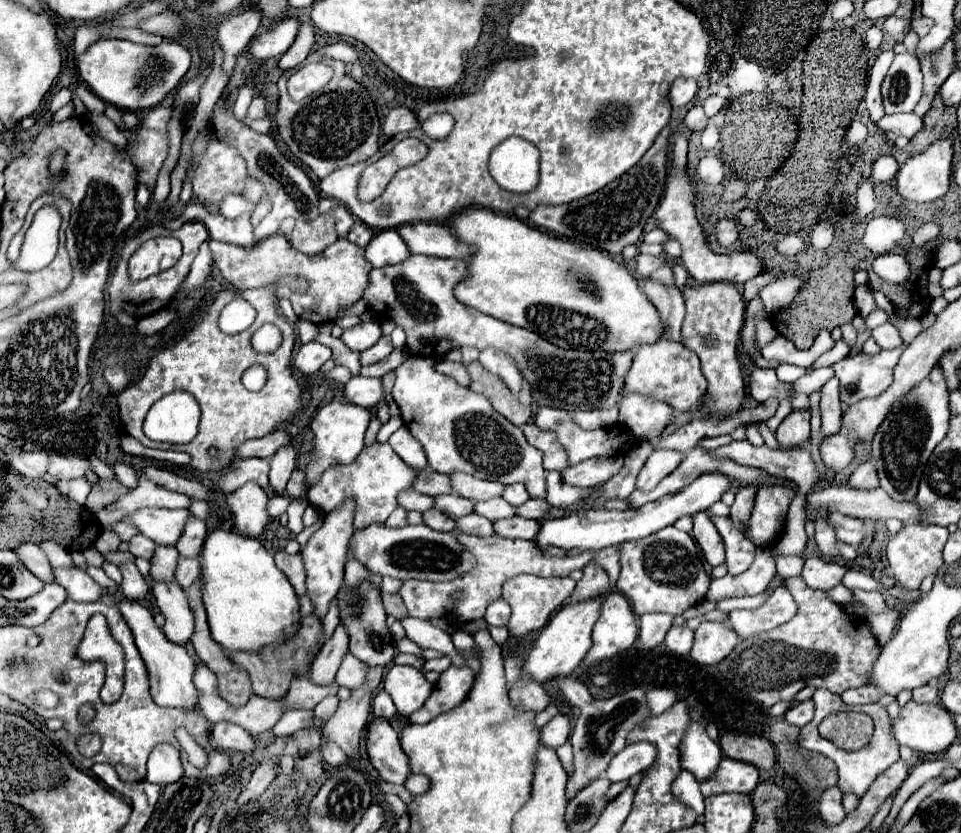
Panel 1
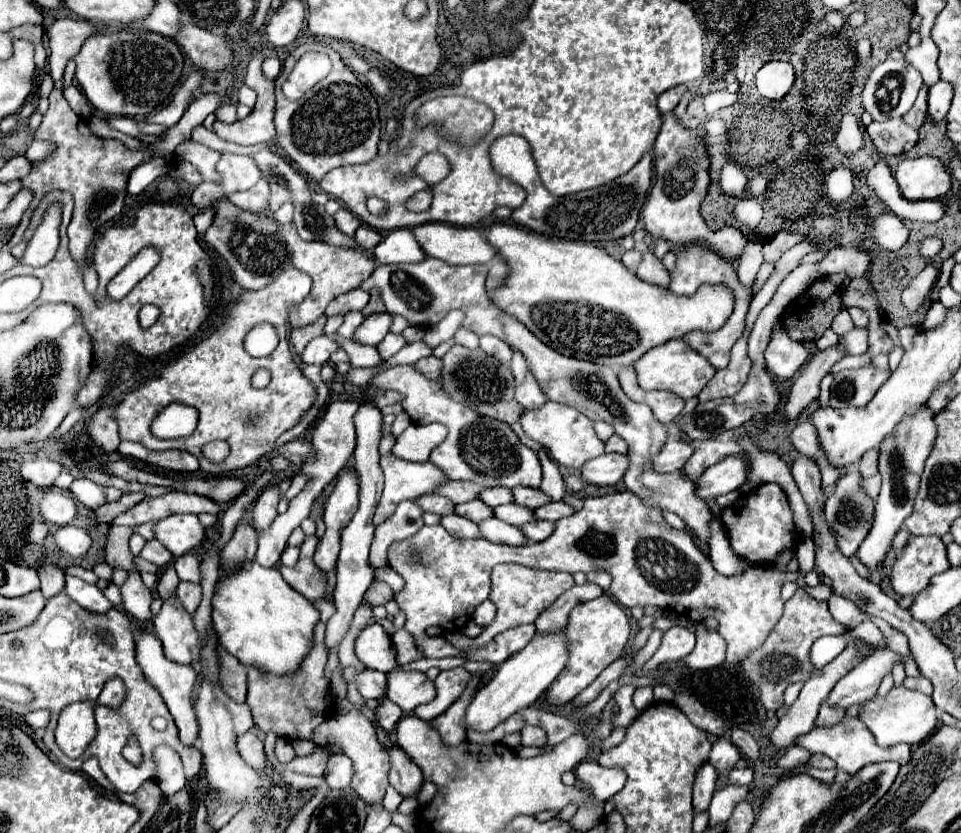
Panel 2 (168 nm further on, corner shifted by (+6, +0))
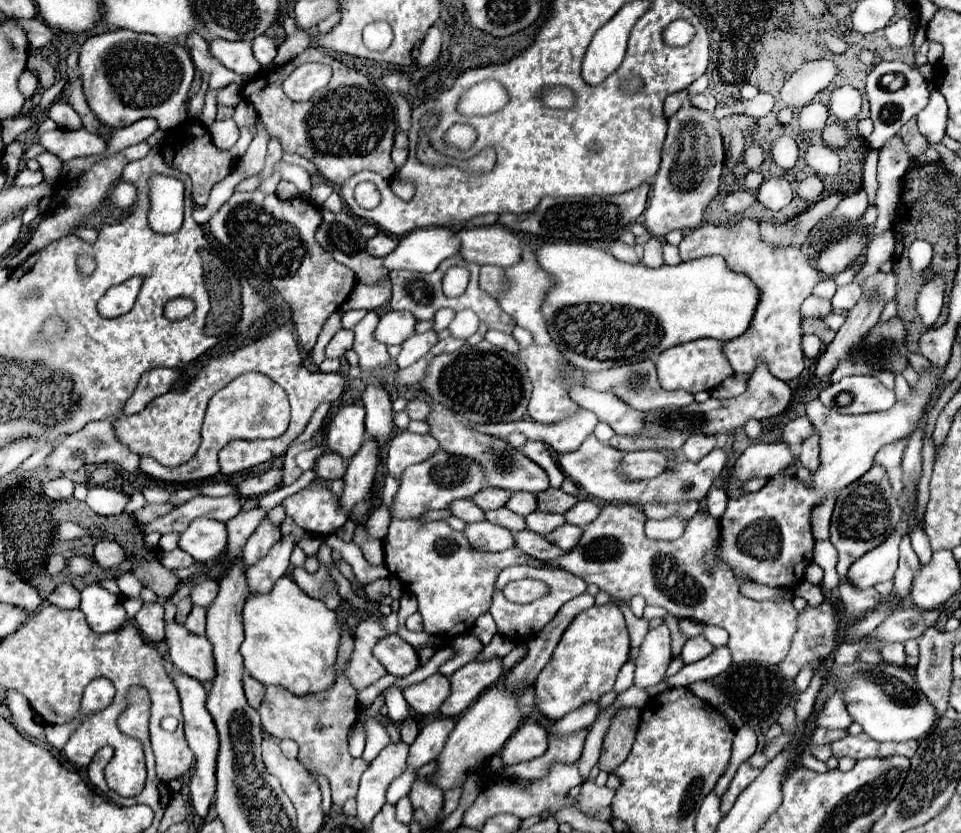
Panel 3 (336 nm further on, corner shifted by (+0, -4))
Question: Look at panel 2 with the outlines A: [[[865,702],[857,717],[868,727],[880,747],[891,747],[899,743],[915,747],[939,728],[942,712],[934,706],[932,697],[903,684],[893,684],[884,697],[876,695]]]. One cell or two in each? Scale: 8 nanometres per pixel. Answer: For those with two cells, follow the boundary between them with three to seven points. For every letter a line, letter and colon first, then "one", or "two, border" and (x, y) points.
A: one

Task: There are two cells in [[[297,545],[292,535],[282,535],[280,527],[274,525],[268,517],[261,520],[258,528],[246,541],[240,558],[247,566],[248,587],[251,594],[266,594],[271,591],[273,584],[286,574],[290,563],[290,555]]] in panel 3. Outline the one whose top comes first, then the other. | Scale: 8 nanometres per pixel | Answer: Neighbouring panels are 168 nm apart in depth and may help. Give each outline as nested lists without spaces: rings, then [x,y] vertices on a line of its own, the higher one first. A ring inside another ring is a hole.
[[[268,517],[264,518],[246,541],[243,549],[240,550],[240,558],[246,566],[254,565],[260,558],[264,558],[268,551],[271,551],[271,548],[279,541],[280,537],[282,537],[280,527],[274,525]]]
[[[282,535],[264,558],[260,558],[252,566],[247,566],[251,594],[266,594],[271,591],[273,584],[286,574],[295,545],[297,544],[292,535]]]

